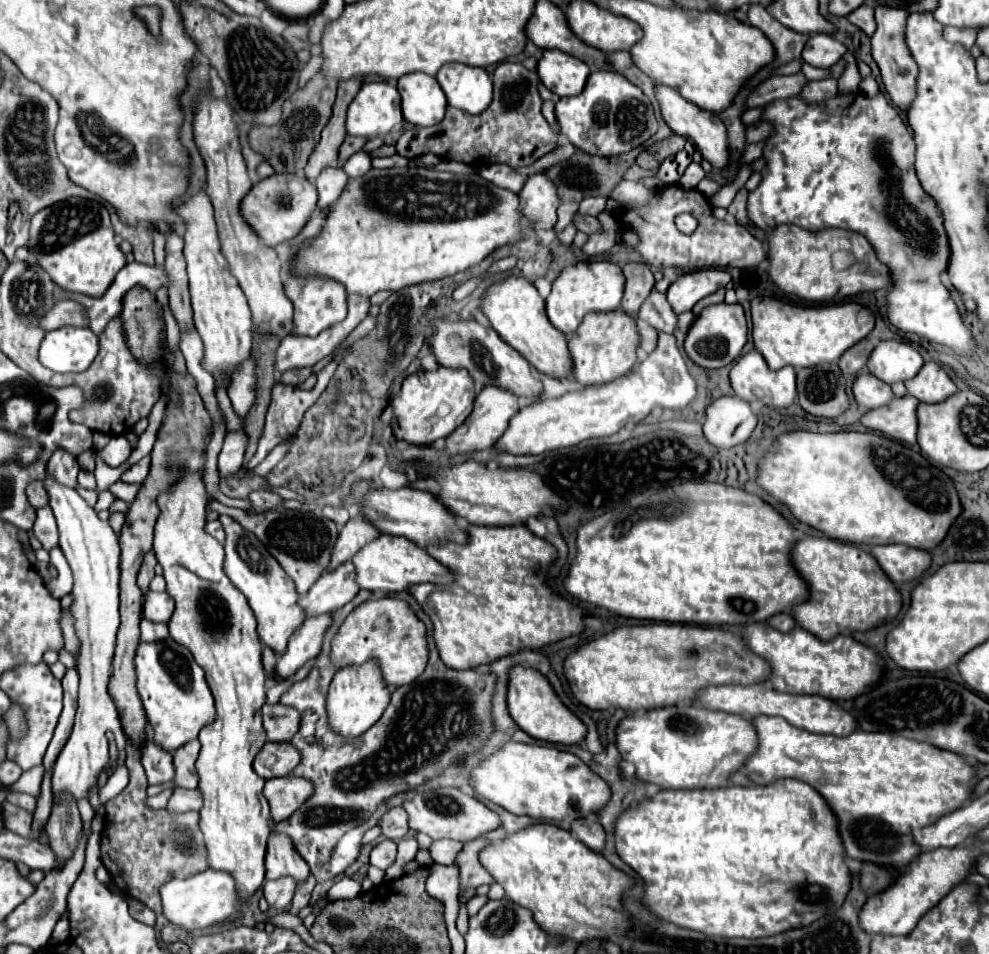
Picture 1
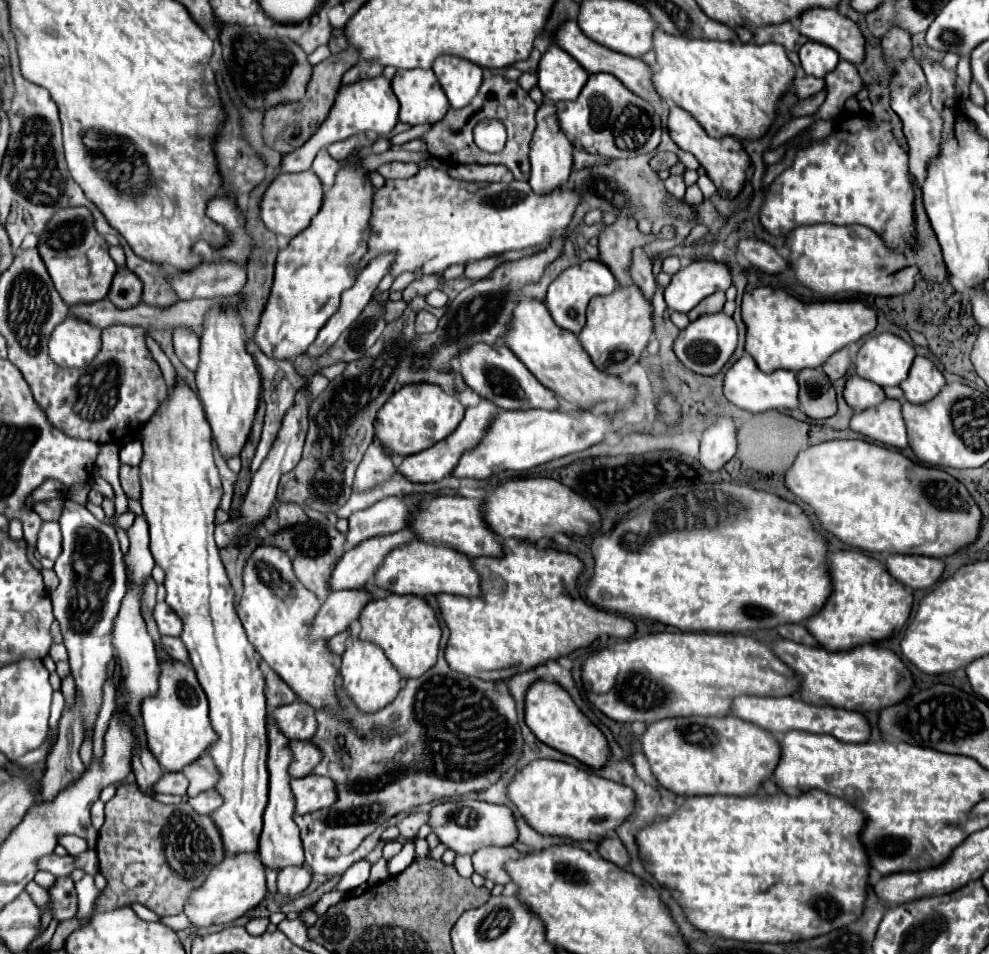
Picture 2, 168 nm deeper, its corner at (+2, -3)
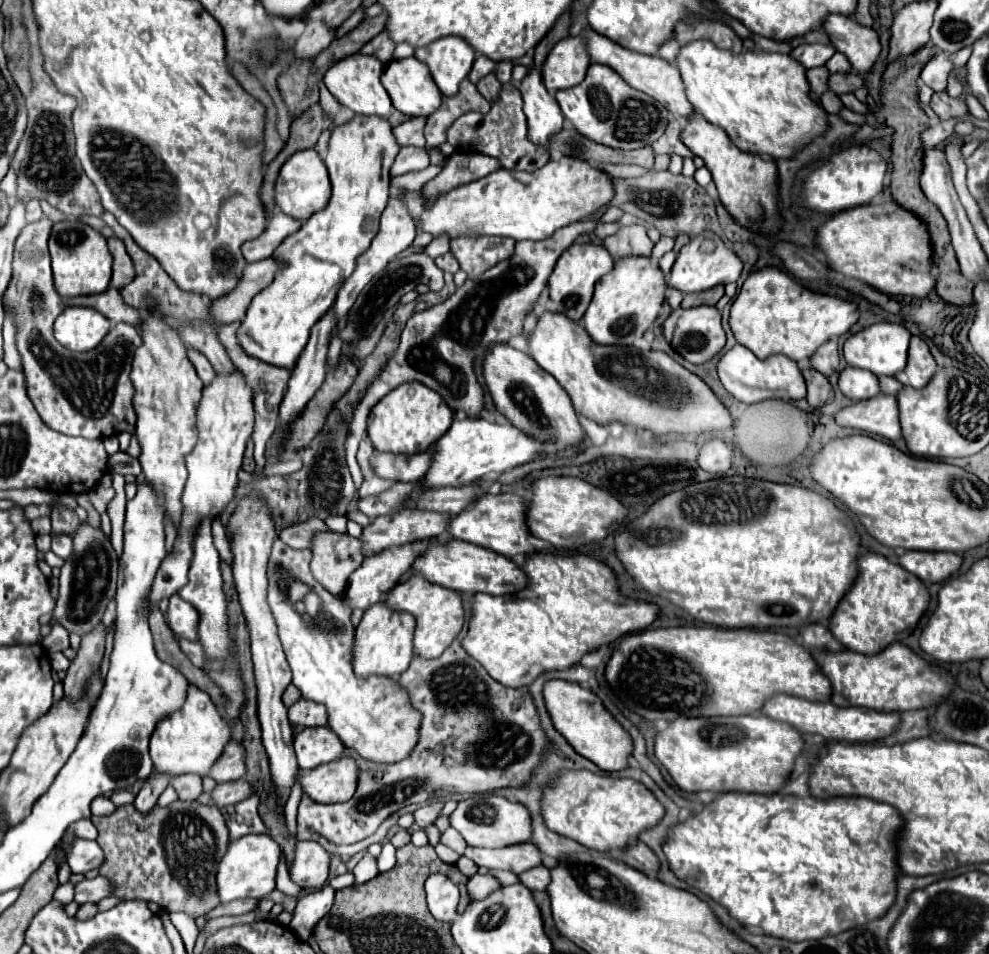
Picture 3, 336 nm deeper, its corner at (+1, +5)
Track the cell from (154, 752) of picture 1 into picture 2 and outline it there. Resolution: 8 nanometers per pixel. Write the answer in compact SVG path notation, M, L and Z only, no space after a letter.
M170 772L166 774L158 784L156 784L156 792L164 792L164 794L178 794L184 796L188 788L188 780L184 774L180 772Z

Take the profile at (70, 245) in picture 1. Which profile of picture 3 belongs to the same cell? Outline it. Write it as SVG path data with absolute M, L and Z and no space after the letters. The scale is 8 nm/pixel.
M63 220L57 222L51 230L49 252L53 260L53 280L55 288L63 298L101 294L109 288L111 280L111 254L107 250L107 240L101 232L79 220Z

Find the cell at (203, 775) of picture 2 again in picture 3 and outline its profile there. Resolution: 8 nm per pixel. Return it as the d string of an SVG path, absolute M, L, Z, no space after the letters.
M231 740L223 754L217 758L213 768L209 770L209 776L215 782L229 782L239 780L245 774L245 752L237 740Z

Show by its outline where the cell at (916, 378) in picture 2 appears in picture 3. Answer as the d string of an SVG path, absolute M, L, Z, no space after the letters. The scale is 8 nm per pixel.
M913 336L909 344L907 366L895 378L905 386L925 388L933 378L933 372L937 372L937 364L929 352L929 346L919 336Z

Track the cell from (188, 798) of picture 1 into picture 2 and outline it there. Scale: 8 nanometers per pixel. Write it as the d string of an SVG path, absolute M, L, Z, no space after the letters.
M208 790L208 792L202 792L198 794L196 798L190 798L188 804L198 812L198 814L210 814L214 812L216 808L220 808L222 804L222 796L216 792L216 790Z

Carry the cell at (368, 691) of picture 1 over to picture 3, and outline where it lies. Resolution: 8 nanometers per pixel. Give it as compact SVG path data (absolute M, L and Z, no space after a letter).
M373 604L365 610L361 624L355 628L355 642L353 642L353 670L357 676L397 676L409 668L413 658L413 630L415 618L411 614L397 614L381 604Z

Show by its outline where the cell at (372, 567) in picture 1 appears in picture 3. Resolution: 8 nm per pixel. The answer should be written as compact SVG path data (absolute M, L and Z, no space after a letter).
M433 540L427 544L427 550L423 554L417 556L417 560L411 566L413 574L423 576L425 580L457 590L457 592L465 592L465 594L477 594L477 592L485 592L491 596L499 596L499 594L513 594L515 590L523 588L525 582L525 574L519 570L519 566L481 546L463 542L463 540L447 540L447 542L439 542Z

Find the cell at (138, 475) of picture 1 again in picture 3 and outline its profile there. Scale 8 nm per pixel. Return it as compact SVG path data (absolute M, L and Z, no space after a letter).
M109 288L107 292L101 292L101 294L95 294L95 296L77 296L77 298L71 298L67 300L69 306L89 306L89 308L95 308L99 310L105 318L109 318L113 324L117 322L125 322L125 324L131 324L139 330L141 322L143 322L143 316L139 310L127 306L119 294L119 290L115 288Z

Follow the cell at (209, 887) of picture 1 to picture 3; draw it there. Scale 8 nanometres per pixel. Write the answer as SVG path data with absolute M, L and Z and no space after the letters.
M247 834L239 840L233 840L219 862L217 868L217 896L221 904L239 900L239 898L267 898L275 888L275 872L279 864L281 848L267 834Z

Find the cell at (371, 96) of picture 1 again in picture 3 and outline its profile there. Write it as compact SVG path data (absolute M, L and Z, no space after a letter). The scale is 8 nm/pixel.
M353 54L349 58L343 58L341 62L333 64L329 72L325 74L323 82L327 90L335 96L335 100L341 106L347 106L355 114L363 116L383 116L387 118L393 112L391 98L387 90L381 84L381 74L383 74L383 62L379 62L375 56L363 56L363 54Z

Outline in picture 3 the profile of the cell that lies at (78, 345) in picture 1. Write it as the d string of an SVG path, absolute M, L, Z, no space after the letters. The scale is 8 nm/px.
M67 306L53 324L53 334L71 352L93 350L109 332L109 320L85 306Z

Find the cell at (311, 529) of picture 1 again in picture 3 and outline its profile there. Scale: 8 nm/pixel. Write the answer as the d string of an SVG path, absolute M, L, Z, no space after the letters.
M331 530L319 532L311 544L313 578L333 596L339 596L349 574L361 566L361 542L349 534L337 534Z

